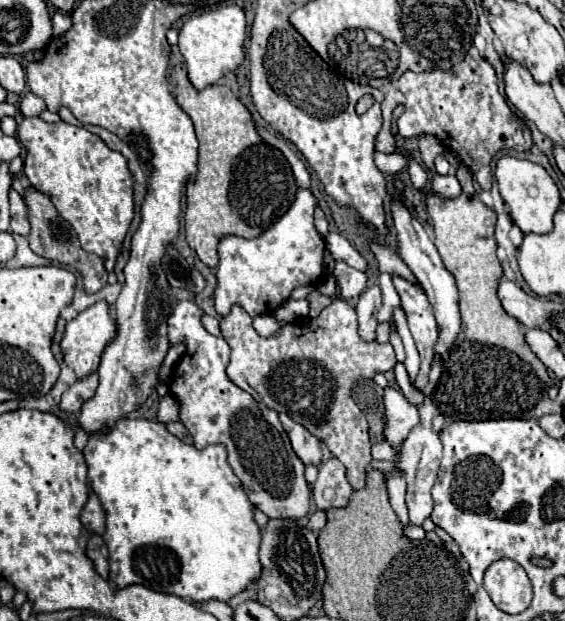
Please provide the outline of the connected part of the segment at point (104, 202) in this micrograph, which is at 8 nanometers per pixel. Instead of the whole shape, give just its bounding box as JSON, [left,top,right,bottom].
[16,116,134,272]

